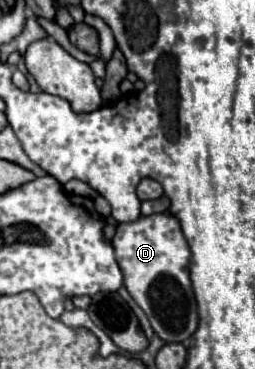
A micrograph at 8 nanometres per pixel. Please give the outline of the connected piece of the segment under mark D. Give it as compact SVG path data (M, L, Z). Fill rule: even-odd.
M171 212L139 216L135 222L117 224L111 240L123 282L131 298L145 310L155 334L165 342L185 342L197 330L199 314L189 278L189 244L179 220Z

